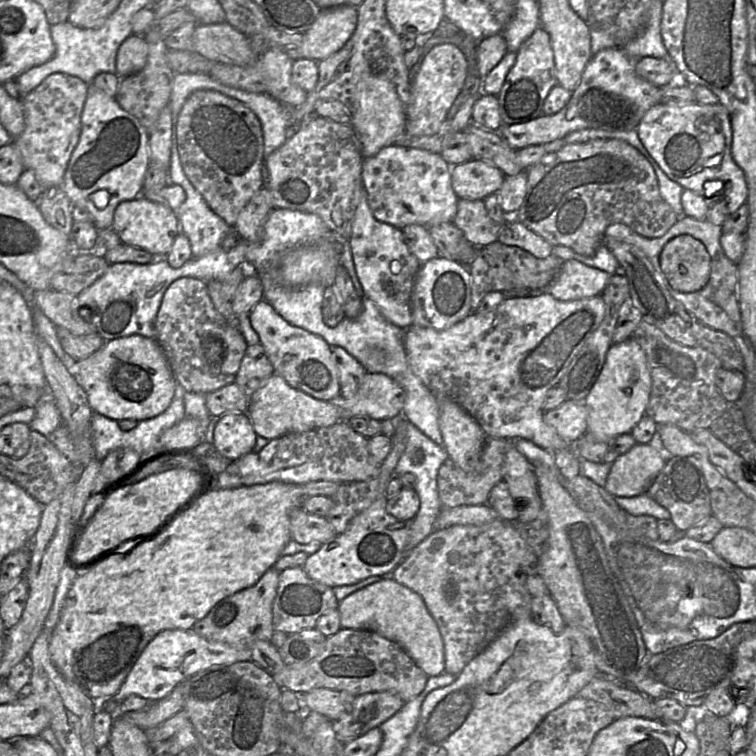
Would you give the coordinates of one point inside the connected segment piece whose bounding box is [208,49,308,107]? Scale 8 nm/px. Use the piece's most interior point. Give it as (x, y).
(271, 74)

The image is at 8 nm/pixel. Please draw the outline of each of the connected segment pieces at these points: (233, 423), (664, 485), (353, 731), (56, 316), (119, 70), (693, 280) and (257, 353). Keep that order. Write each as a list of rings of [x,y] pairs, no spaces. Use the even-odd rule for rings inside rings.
[[[228,412],[215,425],[213,445],[221,455],[235,461],[253,452],[256,438],[248,413]]]
[[[672,456],[666,462],[646,494],[670,512],[677,530],[686,531],[712,515],[709,490],[702,472],[687,459],[679,456]]]
[[[371,692],[356,697],[351,711],[335,722],[338,743],[349,743],[369,730],[379,727],[404,704],[405,701],[391,692]]]
[[[52,289],[33,291],[33,304],[56,326],[63,327],[73,335],[97,333],[96,327],[79,315],[77,296]]]
[[[131,35],[119,47],[116,54],[116,75],[120,78],[139,72],[148,58],[148,44],[144,35]]]
[[[678,235],[663,247],[660,267],[672,289],[695,292],[708,282],[710,256],[692,236]]]
[[[260,343],[250,345],[241,361],[235,383],[249,398],[273,374],[274,368],[263,346]]]

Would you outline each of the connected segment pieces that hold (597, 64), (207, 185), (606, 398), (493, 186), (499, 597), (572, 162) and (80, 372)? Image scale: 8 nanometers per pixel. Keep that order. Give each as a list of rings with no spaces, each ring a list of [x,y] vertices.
[[[620,47],[608,48],[593,55],[585,67],[581,80],[572,92],[568,103],[552,116],[541,115],[526,123],[502,125],[498,134],[514,150],[529,146],[544,145],[557,139],[564,139],[569,133],[579,130],[600,130],[608,132],[624,132],[636,130],[645,113],[661,103],[660,87],[642,79],[636,74],[636,60],[629,58]]]
[[[197,90],[183,105],[176,136],[186,176],[209,207],[235,227],[241,210],[264,187],[264,137],[259,118],[237,99],[214,90]]]
[[[631,338],[613,343],[595,383],[583,400],[587,411],[586,433],[607,445],[612,438],[629,433],[645,414],[650,391],[650,372],[640,345]]]
[[[481,160],[450,165],[451,186],[459,199],[483,200],[500,189],[505,175]]]
[[[496,519],[483,525],[455,525],[434,530],[406,554],[391,573],[399,584],[417,593],[437,623],[443,644],[445,672],[457,677],[465,666],[518,620],[532,617],[533,596],[522,582],[520,560],[528,548],[513,522]]]
[[[596,139],[565,144],[556,153],[524,171],[527,173],[527,190],[514,219],[551,246],[568,247],[582,256],[595,254],[602,245],[605,229],[611,224],[623,224],[645,238],[658,238],[680,219],[660,196],[650,163],[637,149],[622,140]]]
[[[138,334],[105,341],[98,351],[86,359],[68,365],[68,368],[72,369],[76,382],[85,391],[92,411],[116,421],[129,419],[140,422],[160,415],[170,406],[177,385],[174,373],[157,340]]]

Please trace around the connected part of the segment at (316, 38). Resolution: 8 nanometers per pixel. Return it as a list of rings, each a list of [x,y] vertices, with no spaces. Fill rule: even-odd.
[[[342,5],[323,9],[304,32],[302,57],[317,62],[340,50],[354,33],[358,22],[357,7]]]

